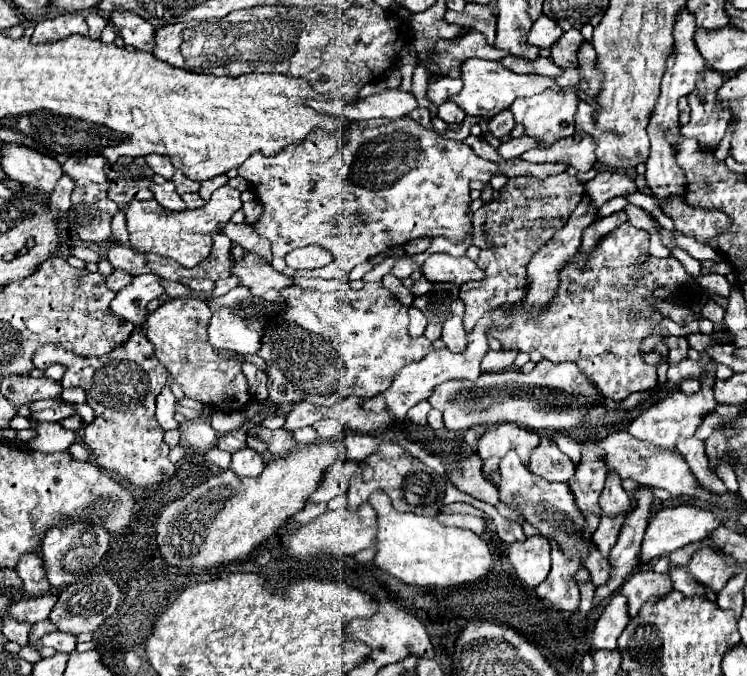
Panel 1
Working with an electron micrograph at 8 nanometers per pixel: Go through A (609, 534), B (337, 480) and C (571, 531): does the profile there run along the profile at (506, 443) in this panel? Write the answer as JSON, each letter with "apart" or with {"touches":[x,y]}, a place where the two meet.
{"A":"apart","B":"apart","C":{"touches":[516,453]}}

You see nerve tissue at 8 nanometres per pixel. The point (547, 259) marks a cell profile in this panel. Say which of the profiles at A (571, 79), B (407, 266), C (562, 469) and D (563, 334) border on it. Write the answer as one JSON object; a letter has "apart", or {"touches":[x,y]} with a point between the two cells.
{"A":"apart","B":"apart","C":"apart","D":{"touches":[554,292]}}

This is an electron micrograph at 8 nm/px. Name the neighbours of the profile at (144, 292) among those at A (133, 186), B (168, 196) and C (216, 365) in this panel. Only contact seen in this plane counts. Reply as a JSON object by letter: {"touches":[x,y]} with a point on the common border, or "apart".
{"A":"apart","B":"apart","C":{"touches":[144,320]}}

